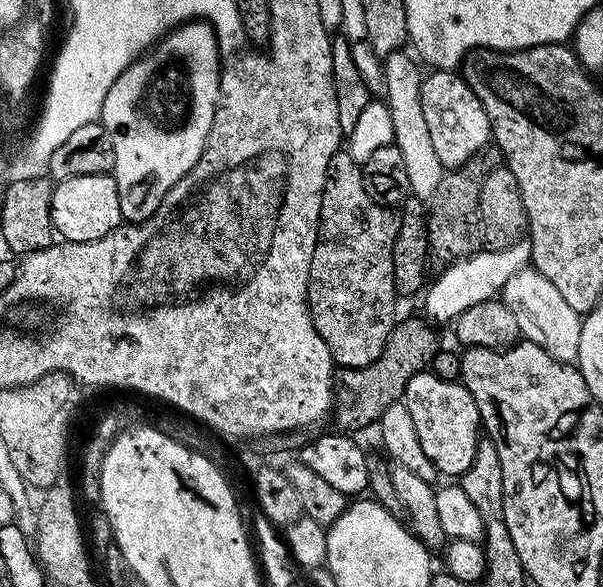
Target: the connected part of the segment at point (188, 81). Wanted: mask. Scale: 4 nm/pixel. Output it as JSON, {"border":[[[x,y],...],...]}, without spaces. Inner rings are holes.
{"border":[[[203,21],[181,23],[169,31],[155,47],[144,52],[139,59],[110,85],[106,101],[100,110],[99,122],[110,133],[114,141],[114,169],[112,175],[118,185],[118,197],[122,205],[124,219],[129,224],[146,221],[160,208],[160,202],[170,193],[170,189],[186,173],[204,152],[206,137],[216,112],[216,98],[220,95],[220,46],[214,29]]]}

